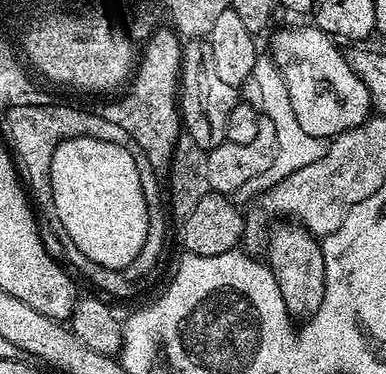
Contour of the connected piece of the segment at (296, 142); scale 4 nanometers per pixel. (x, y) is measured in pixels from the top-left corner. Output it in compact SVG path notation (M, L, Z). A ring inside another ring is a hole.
M277 76L274 79L257 82L254 86L256 93L258 93L256 100L263 117L274 123L276 155L266 170L258 174L257 177L250 178L234 194L235 201L240 204L244 200L257 199L273 188L282 178L288 177L289 174L302 169L303 166L316 162L318 158L324 156L327 148L327 141L323 137L308 135L298 126L297 119L294 118L293 106L290 103L289 90L286 89L284 79Z

